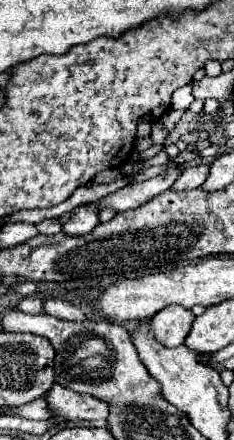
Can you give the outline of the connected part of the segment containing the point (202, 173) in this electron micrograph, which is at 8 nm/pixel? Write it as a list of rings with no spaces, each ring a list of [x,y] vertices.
[[[199,164],[199,166],[191,166],[187,170],[183,170],[183,174],[175,180],[175,184],[171,186],[173,190],[189,190],[189,188],[199,188],[205,180],[209,172],[209,164]]]

